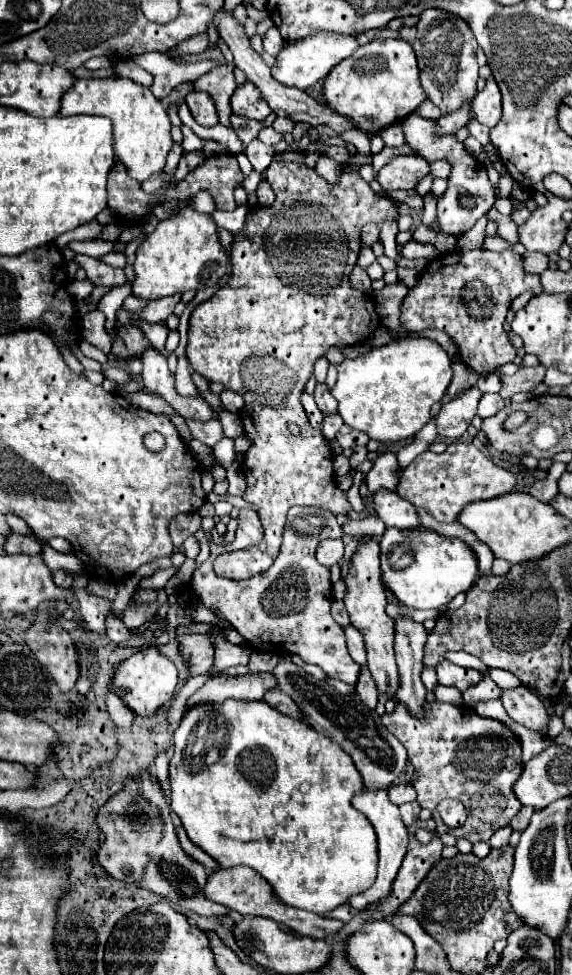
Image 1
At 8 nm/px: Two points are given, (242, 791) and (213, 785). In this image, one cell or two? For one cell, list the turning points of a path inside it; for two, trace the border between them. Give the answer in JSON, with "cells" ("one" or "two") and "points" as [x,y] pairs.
{"cells":"one","points":[[227,791]]}

